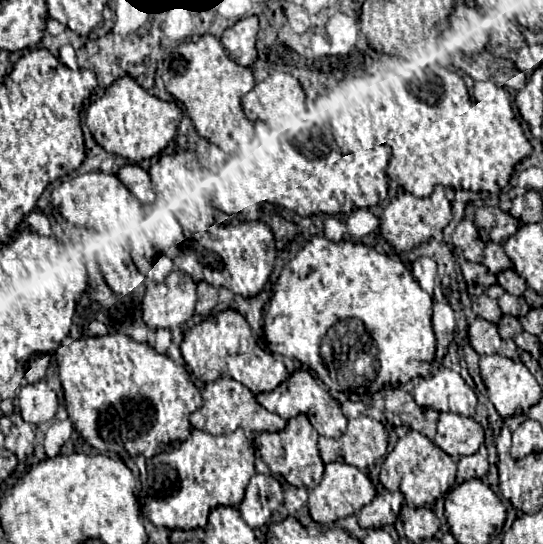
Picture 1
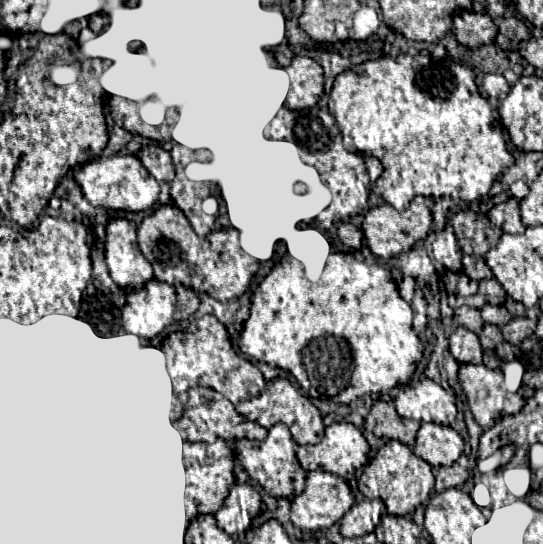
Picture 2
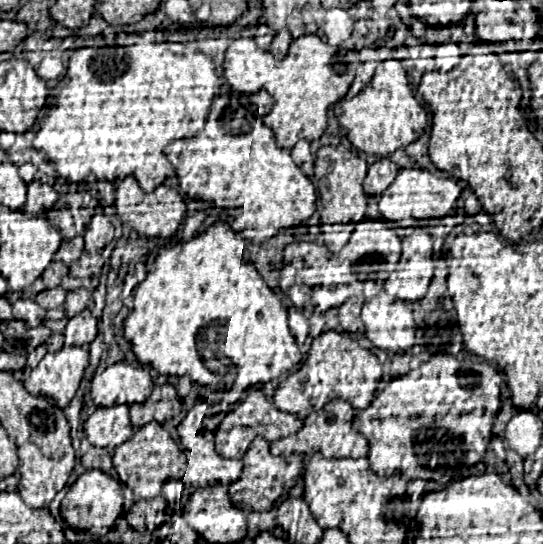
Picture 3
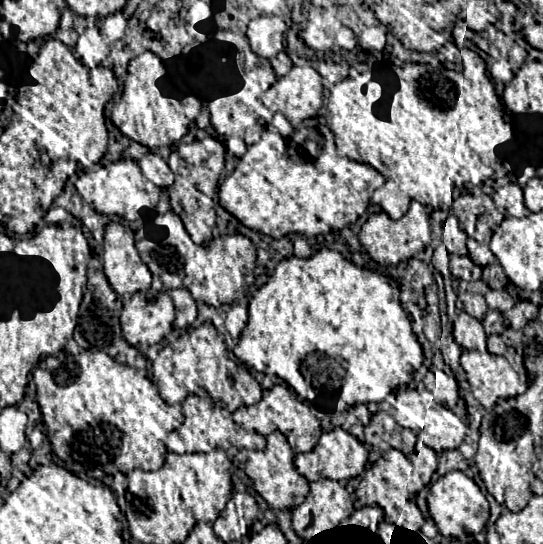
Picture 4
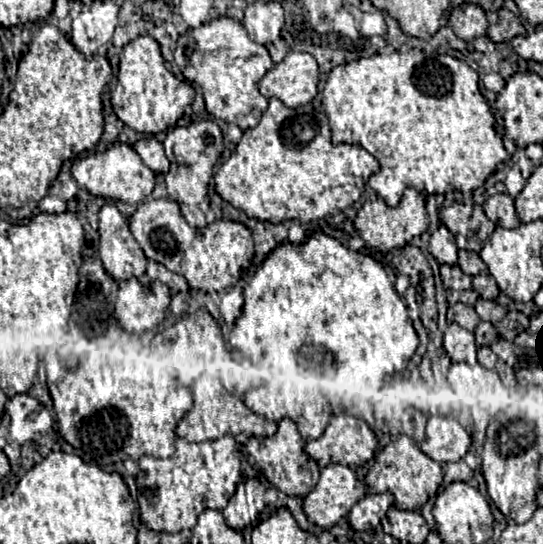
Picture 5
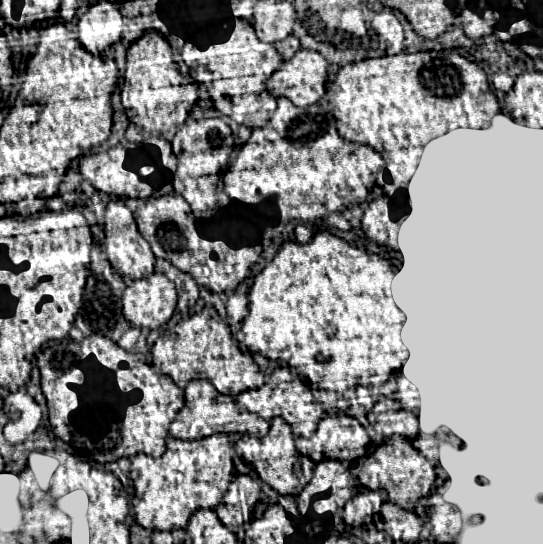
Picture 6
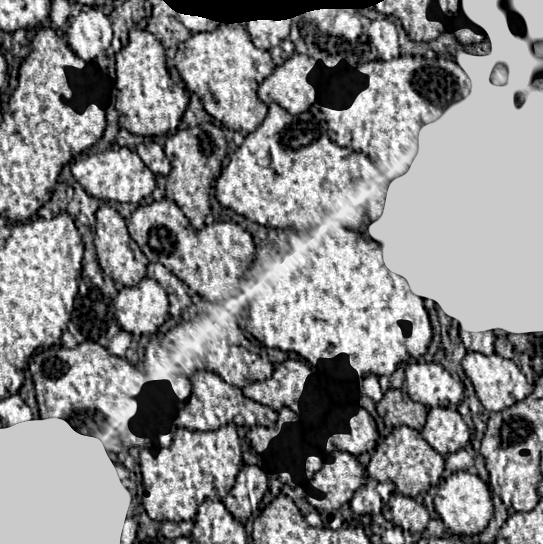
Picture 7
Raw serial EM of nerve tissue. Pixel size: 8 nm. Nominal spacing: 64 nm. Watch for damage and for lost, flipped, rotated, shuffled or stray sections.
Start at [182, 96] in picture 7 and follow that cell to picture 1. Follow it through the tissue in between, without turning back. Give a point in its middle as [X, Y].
[127, 121]

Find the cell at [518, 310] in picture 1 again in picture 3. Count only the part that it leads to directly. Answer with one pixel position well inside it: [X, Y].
[52, 298]

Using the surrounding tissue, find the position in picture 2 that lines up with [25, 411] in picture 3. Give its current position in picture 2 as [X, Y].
[522, 427]

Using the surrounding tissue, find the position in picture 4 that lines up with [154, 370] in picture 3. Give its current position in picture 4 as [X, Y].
[391, 398]

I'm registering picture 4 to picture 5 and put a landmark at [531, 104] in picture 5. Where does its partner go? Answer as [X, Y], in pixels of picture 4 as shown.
[540, 92]

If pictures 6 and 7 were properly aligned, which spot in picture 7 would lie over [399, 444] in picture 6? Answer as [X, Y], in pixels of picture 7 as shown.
[407, 437]

